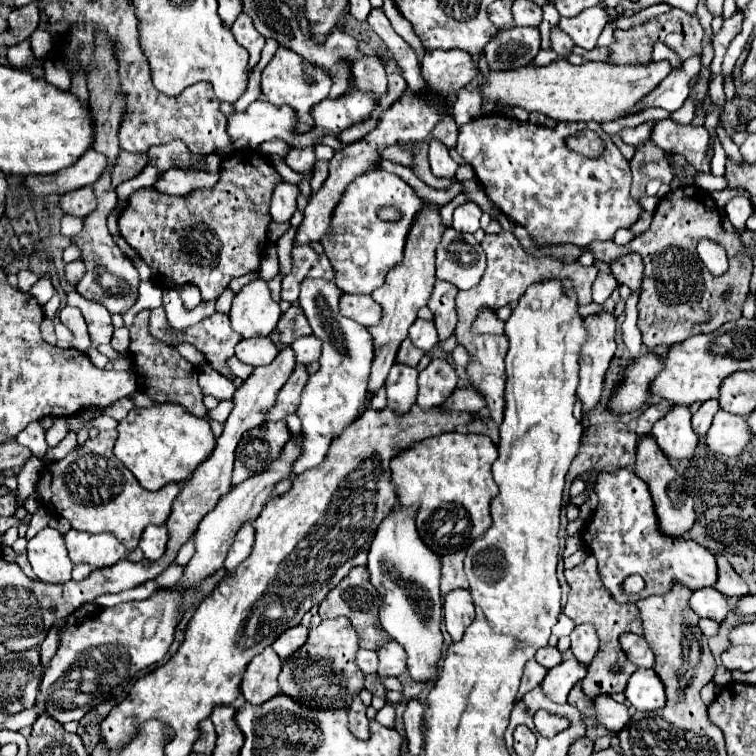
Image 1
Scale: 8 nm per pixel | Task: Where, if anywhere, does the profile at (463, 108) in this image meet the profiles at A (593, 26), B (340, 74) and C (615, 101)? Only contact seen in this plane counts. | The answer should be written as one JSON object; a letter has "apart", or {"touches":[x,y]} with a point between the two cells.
{"A":"apart","B":"apart","C":{"touches":[480,89]}}

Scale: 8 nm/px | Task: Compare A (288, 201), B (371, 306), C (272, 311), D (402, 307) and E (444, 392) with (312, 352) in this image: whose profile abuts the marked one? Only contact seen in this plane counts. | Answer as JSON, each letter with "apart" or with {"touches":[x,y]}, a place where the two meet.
{"A":"apart","B":"apart","C":"apart","D":"apart","E":"apart"}

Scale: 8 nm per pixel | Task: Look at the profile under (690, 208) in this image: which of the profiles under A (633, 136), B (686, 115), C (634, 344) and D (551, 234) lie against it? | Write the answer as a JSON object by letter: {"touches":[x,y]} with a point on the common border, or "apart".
{"A":"apart","B":"apart","C":{"touches":[639,328]},"D":{"touches":[576,244]}}

